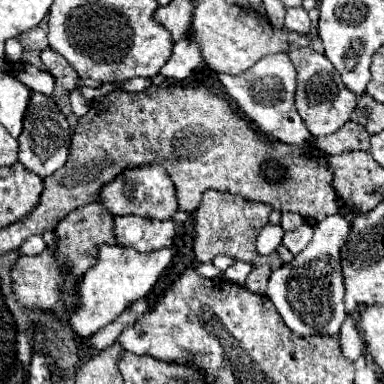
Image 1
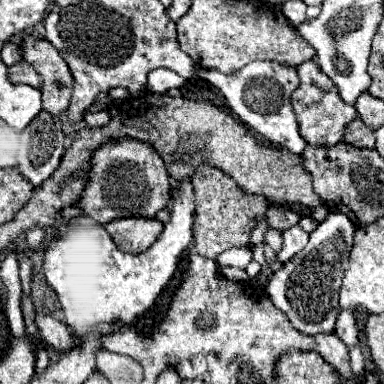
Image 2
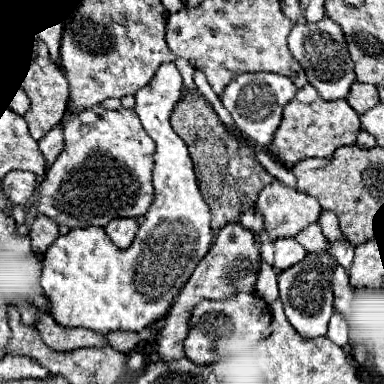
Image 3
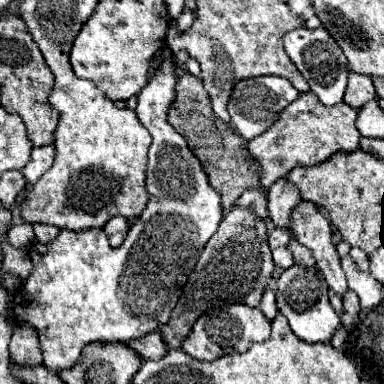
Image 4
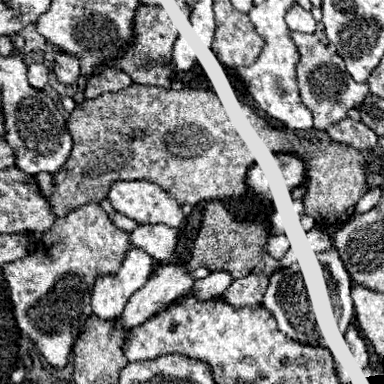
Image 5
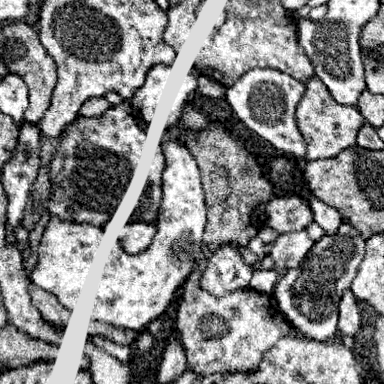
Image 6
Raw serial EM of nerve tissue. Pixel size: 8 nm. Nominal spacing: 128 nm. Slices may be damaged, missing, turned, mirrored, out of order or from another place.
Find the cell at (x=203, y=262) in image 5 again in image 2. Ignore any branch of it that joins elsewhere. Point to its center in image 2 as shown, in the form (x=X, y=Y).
(x=225, y=215)

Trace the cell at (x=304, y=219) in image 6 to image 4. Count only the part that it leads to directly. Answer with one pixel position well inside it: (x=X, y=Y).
(x=283, y=197)

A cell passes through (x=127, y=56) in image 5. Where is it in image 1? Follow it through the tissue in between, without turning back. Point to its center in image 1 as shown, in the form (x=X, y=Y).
(x=177, y=17)

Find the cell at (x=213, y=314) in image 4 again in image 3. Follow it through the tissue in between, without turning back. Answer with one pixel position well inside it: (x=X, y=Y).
(x=219, y=329)

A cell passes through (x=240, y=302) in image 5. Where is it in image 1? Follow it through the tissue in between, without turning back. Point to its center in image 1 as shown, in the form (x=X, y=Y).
(x=257, y=281)

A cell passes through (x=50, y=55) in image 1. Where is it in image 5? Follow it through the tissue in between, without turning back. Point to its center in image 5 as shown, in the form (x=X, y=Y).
(x=66, y=69)

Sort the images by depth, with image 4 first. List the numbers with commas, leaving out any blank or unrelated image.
4, 3, 6, 2, 1, 5

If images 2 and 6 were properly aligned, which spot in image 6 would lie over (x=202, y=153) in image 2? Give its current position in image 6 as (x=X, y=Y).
(x=211, y=156)

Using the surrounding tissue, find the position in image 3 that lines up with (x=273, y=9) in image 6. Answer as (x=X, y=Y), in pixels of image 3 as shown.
(x=267, y=7)

